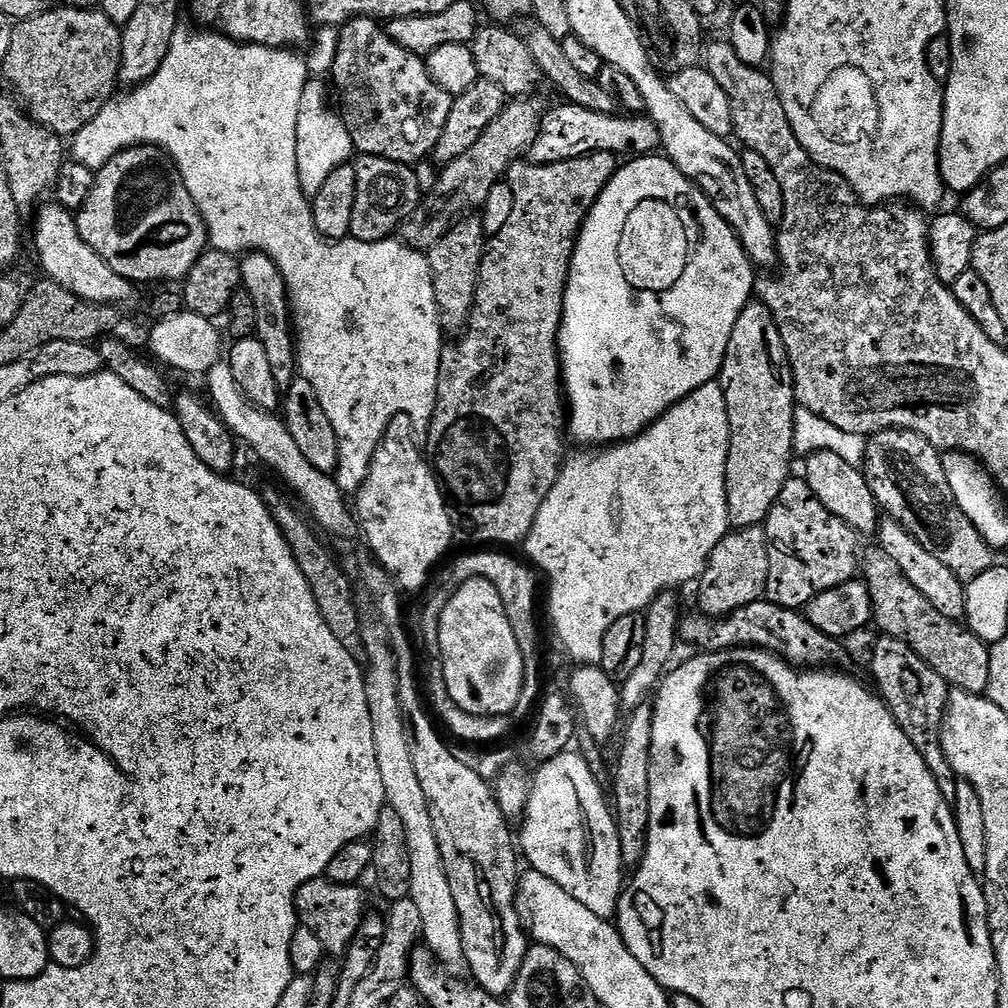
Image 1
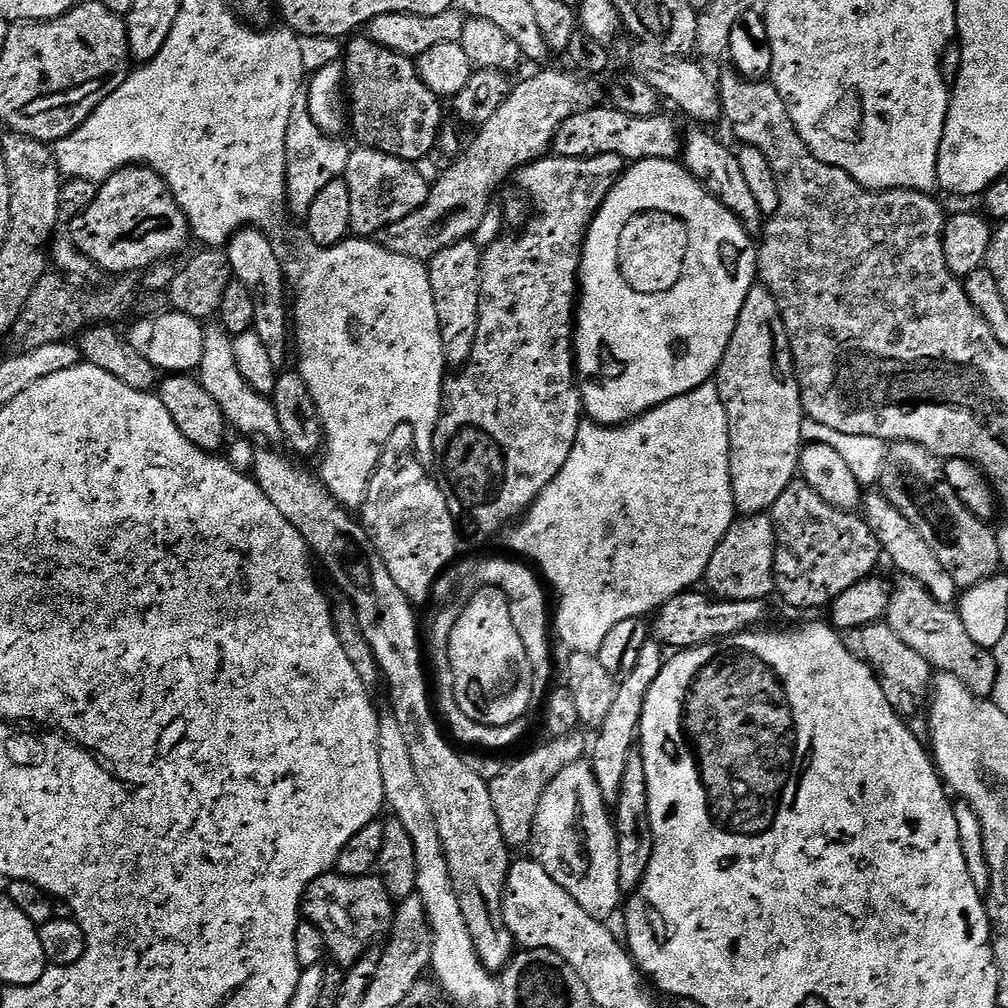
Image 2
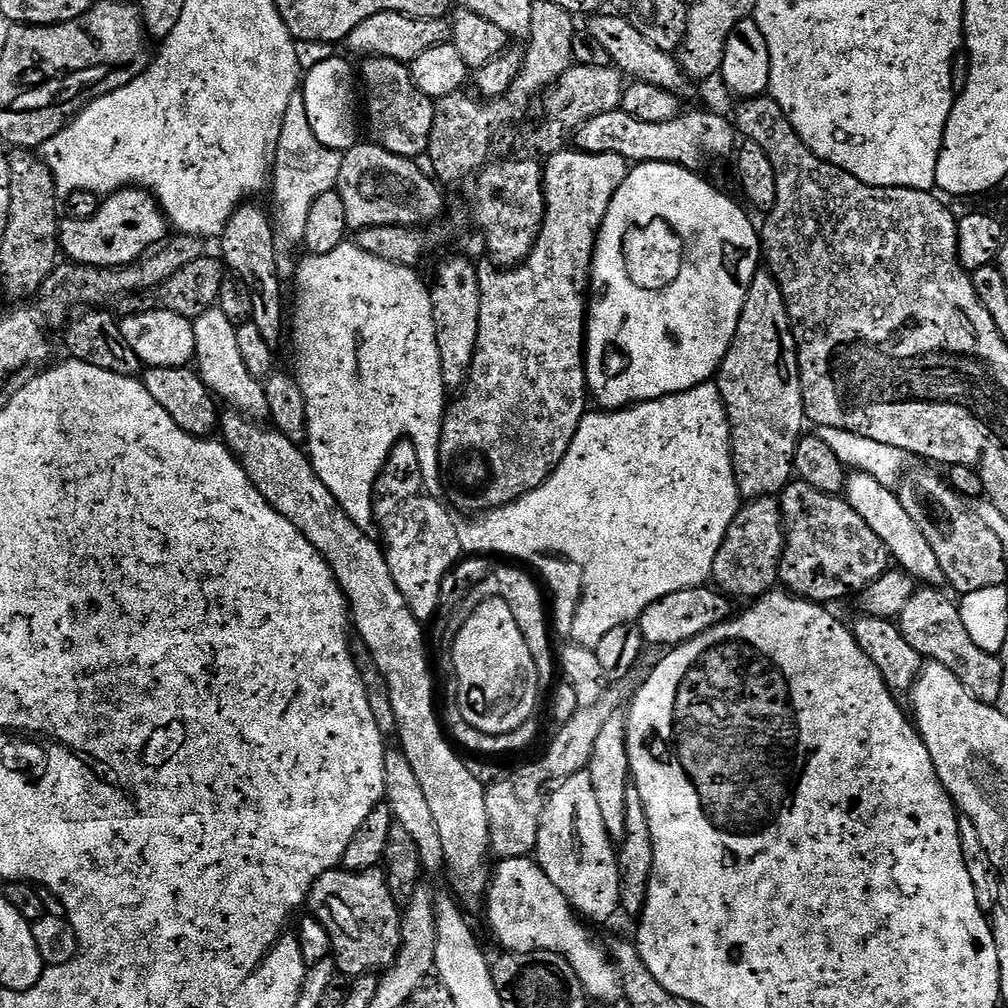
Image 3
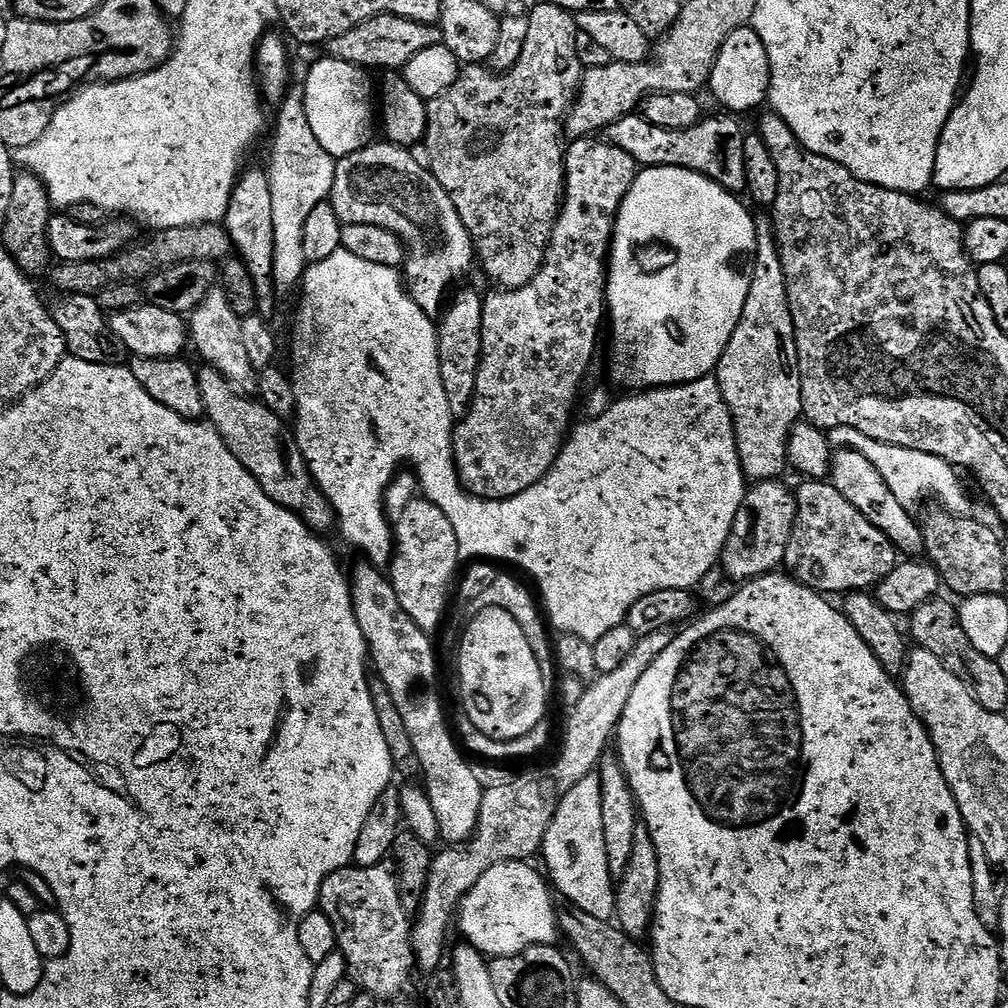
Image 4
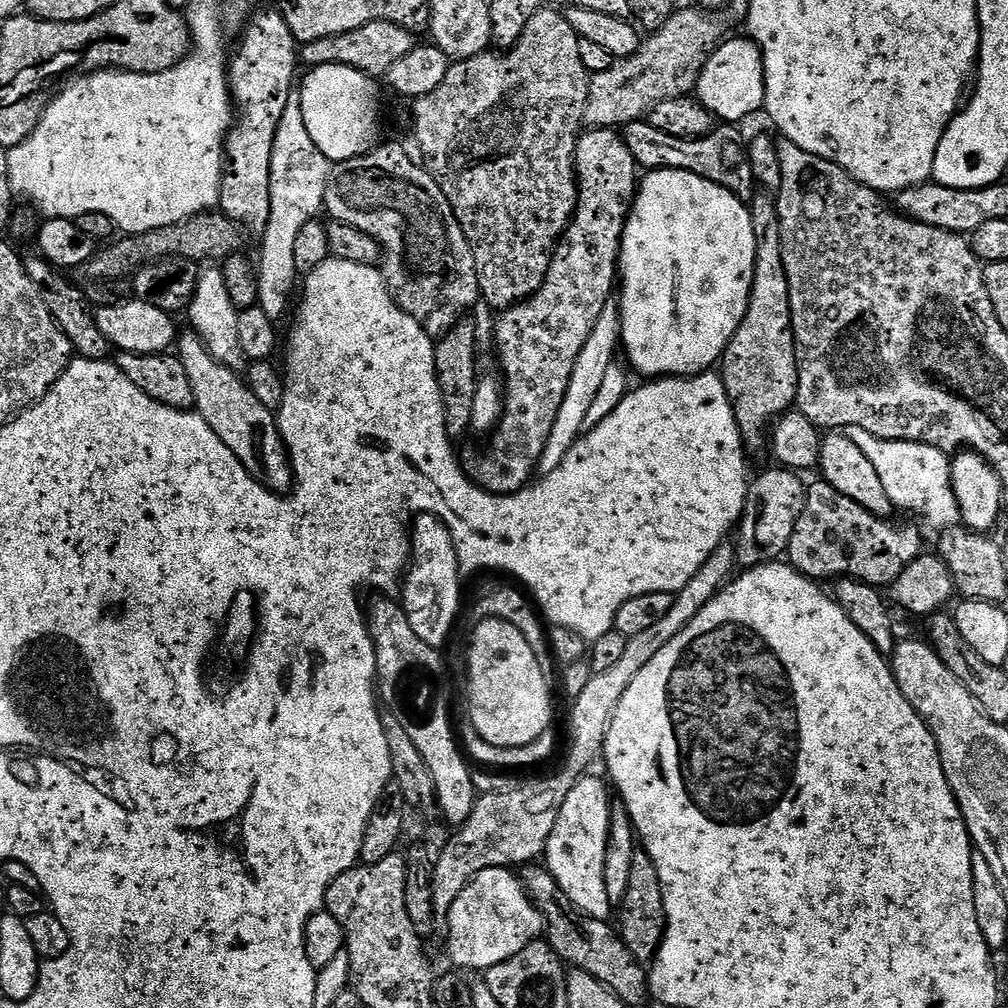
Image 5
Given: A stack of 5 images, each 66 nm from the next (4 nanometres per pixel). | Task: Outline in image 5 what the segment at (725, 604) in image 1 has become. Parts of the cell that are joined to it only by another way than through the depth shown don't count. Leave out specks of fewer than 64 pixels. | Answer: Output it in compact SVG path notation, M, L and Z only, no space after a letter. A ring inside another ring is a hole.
M775 467L762 473L757 480L755 477L748 486L744 514L738 525L740 537L734 540L736 562L744 570L779 561L787 553L794 526L798 526L798 518L802 518L808 497L805 481L800 481L796 477L799 475L791 468Z

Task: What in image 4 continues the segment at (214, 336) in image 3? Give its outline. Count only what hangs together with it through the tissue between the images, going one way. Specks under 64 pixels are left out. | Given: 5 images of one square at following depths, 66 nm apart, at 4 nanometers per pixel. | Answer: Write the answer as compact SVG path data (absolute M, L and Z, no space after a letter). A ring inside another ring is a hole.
M213 290L209 296L202 302L202 306L198 306L190 314L190 344L196 347L198 355L204 359L203 363L207 367L218 370L218 374L222 374L222 378L226 378L226 382L230 382L239 392L245 396L255 397L260 387L260 377L258 369L254 366L254 362L250 362L248 353L242 343L242 326L240 325L242 317L234 314L234 310L230 310L230 302L226 298L223 290Z

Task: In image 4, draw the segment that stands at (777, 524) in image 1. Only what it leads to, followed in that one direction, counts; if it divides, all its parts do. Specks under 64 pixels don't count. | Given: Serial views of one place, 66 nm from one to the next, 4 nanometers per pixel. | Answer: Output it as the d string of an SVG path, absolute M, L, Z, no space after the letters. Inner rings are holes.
M805 479L803 483L795 489L796 521L790 546L786 546L783 567L793 580L821 594L875 589L898 563L898 553L890 538L886 538L854 502L846 502L828 480Z

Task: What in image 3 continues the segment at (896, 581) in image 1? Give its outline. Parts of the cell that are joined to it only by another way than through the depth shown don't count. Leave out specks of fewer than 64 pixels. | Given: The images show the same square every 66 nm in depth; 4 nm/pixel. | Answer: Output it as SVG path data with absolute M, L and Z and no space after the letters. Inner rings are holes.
M936 586L917 587L914 598L910 598L910 602L906 602L906 608L902 610L902 614L898 618L902 634L906 638L906 642L910 642L910 646L914 646L914 650L918 650L918 654L925 661L946 666L958 678L958 682L962 682L962 686L966 686L966 690L970 690L970 694L974 694L974 698L978 698L983 704L995 706L998 696L1002 694L1002 662L999 655L981 650L972 641L970 633L966 631L966 626L962 622L959 603L951 595L943 596L940 591L941 589Z

